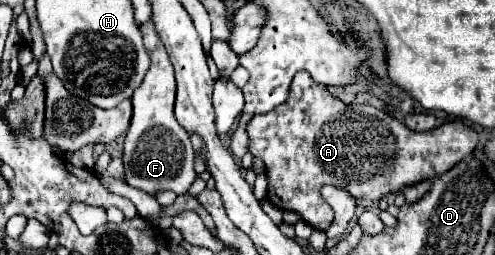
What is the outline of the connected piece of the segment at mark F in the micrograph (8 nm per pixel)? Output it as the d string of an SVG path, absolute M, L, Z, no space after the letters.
M152 20L140 26L144 46L150 52L150 68L140 84L140 88L132 94L132 120L124 140L124 182L156 196L162 190L186 190L192 186L196 172L194 172L194 154L192 144L188 140L188 132L176 122L174 118L174 96L176 96L176 82L174 82L174 68L168 60L166 48L158 38Z

